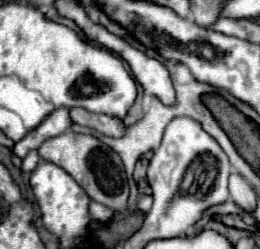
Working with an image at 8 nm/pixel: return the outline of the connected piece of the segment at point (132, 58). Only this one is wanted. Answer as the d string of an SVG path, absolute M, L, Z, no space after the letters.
M92 26L92 30L88 30L88 36L96 38L102 46L116 52L122 60L128 62L134 78L142 84L144 94L154 94L164 104L174 102L176 94L174 94L174 88L172 88L172 80L170 80L170 74L168 74L168 70L162 62L148 58L140 50L132 48L128 42L106 32L102 26Z

